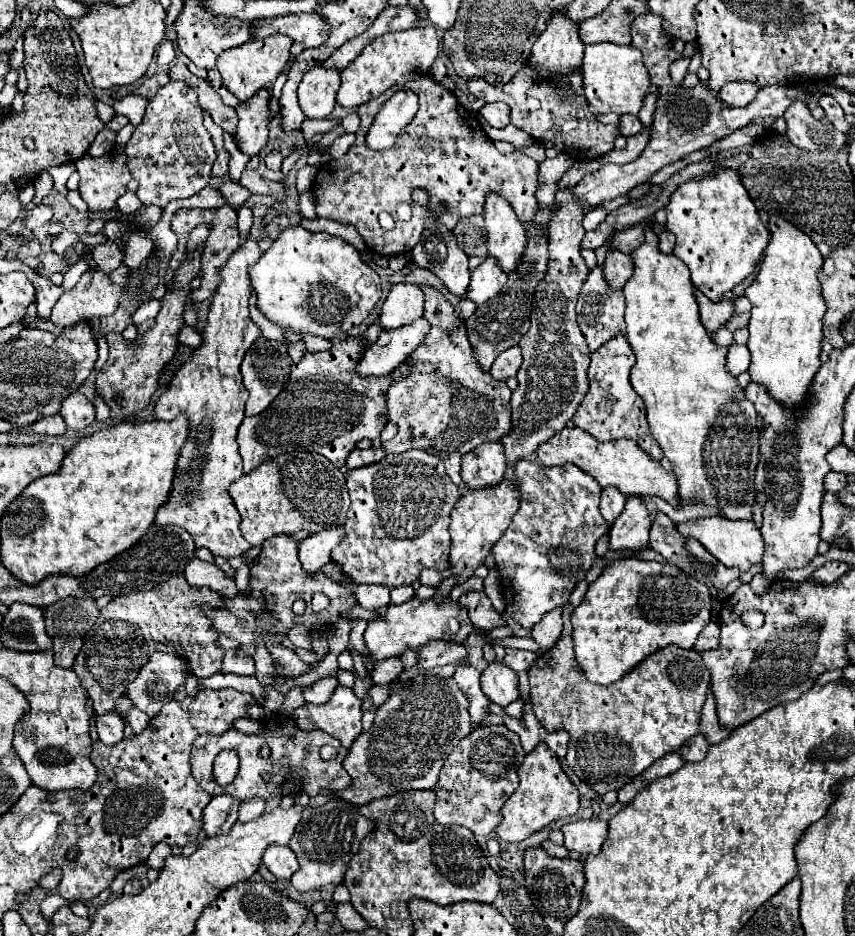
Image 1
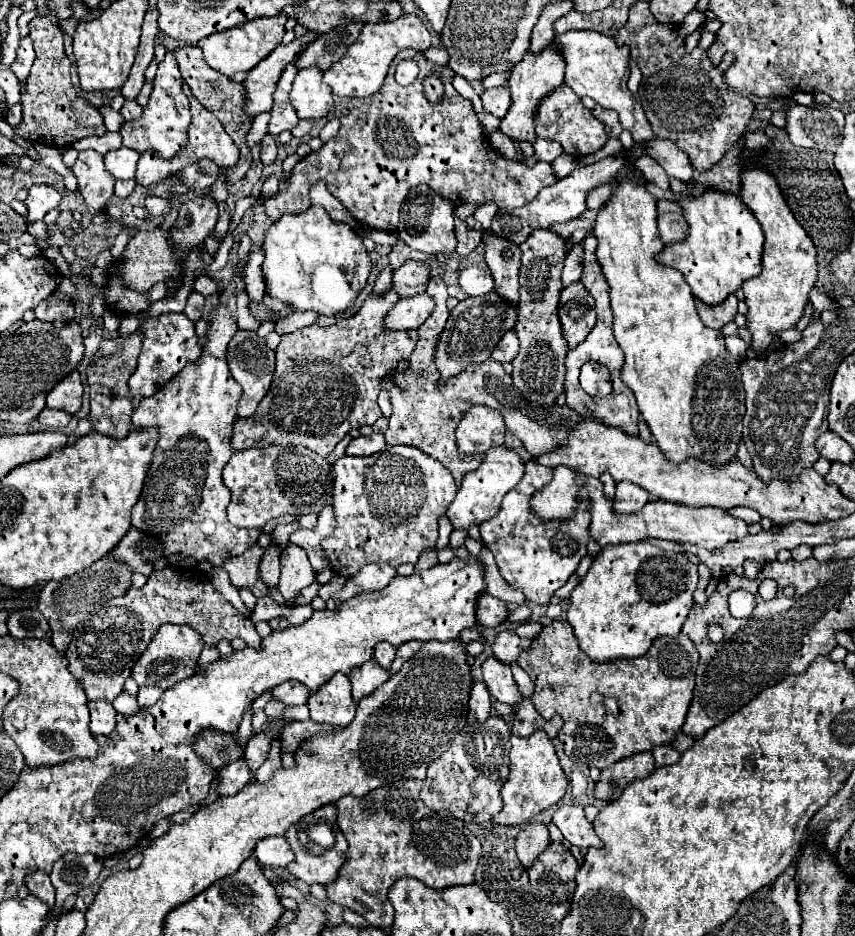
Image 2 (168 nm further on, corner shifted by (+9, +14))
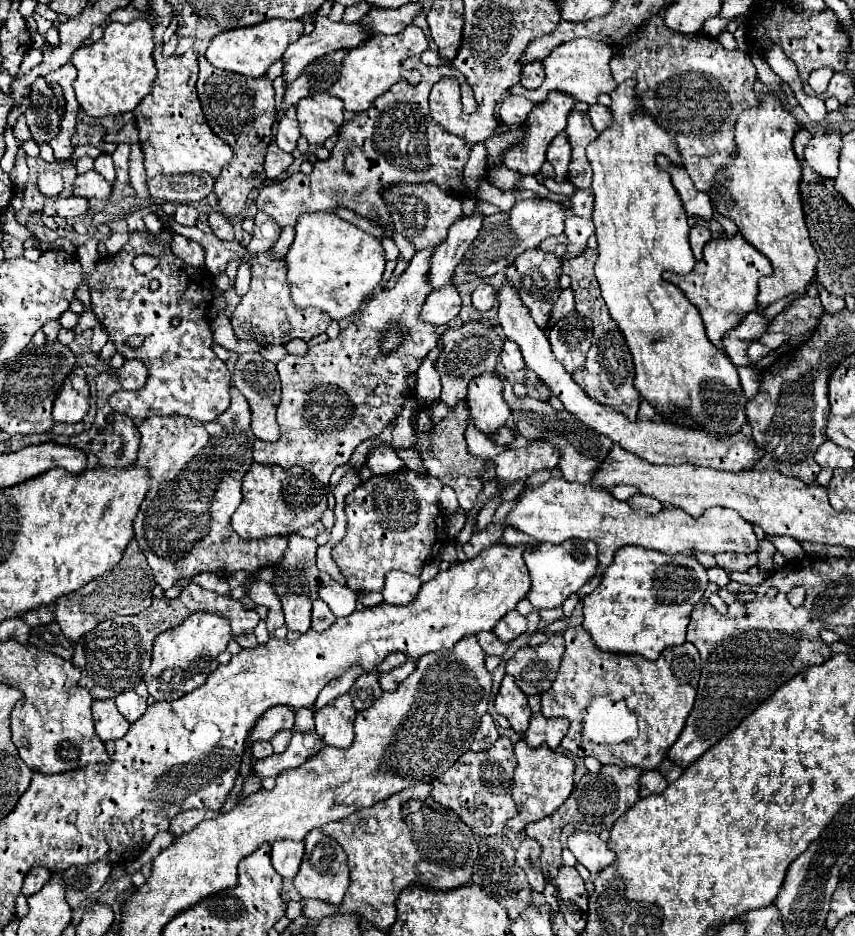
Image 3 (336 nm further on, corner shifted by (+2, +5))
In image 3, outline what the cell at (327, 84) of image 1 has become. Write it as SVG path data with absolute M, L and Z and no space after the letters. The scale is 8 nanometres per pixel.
M318 93L318 97L306 97L298 103L300 133L310 145L322 145L344 123L344 109L338 97Z

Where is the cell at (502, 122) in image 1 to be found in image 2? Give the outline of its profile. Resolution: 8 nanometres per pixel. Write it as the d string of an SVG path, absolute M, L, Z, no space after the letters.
M489 88L481 94L481 102L485 112L503 118L511 106L511 92L509 88Z

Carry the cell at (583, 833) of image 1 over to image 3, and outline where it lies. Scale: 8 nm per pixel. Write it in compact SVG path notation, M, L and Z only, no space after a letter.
M576 831L568 839L568 849L574 853L578 863L584 865L590 873L600 873L616 859L614 851L610 851L608 845L596 833Z

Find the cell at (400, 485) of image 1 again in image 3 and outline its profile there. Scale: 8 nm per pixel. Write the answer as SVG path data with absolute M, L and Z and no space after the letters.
M406 469L402 473L394 473L394 477L382 477L374 475L372 479L364 481L360 487L356 487L352 493L346 495L344 511L348 517L348 529L346 537L334 545L332 559L340 567L342 575L348 579L348 587L354 593L360 591L382 591L384 589L384 577L392 569L406 571L410 575L420 575L424 563L434 557L442 549L442 535L446 541L446 523L444 513L438 507L438 493L442 489L442 483L436 477L420 477L418 473Z

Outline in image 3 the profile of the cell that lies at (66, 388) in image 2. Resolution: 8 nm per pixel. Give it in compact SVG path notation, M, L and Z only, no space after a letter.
M74 369L62 383L56 399L52 417L56 423L78 423L84 419L90 407L90 391L84 369Z

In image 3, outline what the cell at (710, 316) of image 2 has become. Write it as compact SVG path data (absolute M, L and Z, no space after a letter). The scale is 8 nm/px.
M752 311L752 313L748 313L748 317L744 317L744 321L736 329L732 329L724 337L726 353L736 367L752 367L754 365L748 359L748 345L758 341L766 333L770 321L772 319L766 319L762 313Z

